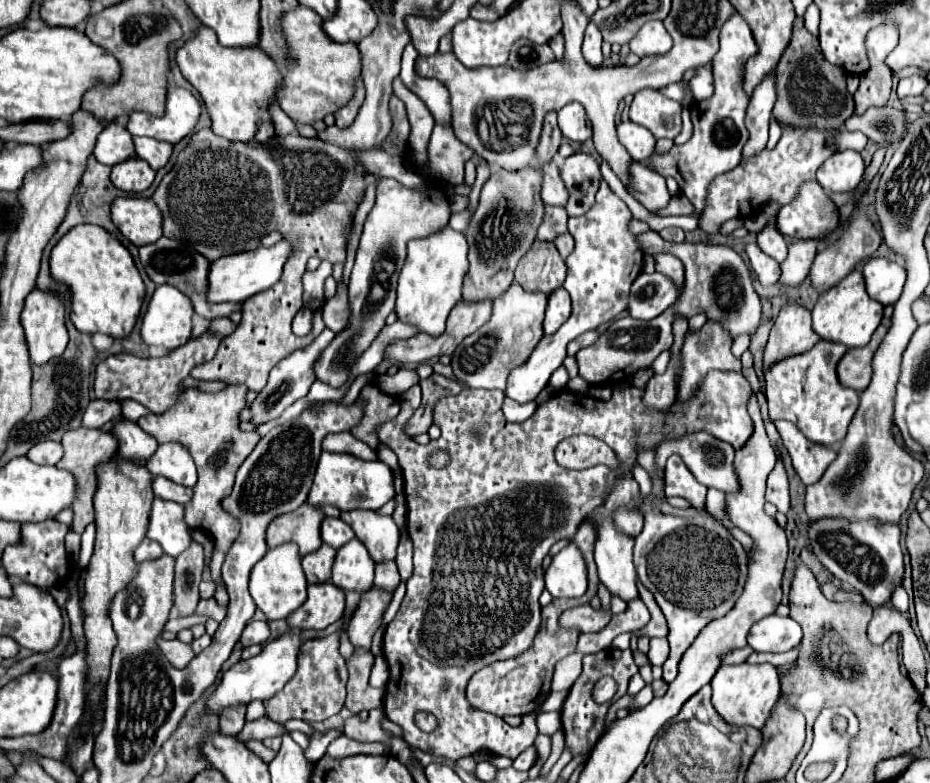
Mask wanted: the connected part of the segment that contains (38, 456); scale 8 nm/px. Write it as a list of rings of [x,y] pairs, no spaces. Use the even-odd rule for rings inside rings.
[[[47,441],[47,443],[37,443],[35,447],[31,447],[27,453],[27,459],[37,465],[55,465],[61,459],[61,455],[63,455],[61,443]]]

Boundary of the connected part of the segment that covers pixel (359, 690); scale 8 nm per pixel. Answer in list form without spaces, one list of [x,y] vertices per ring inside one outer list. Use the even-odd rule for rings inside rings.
[[[355,649],[355,655],[347,661],[349,683],[347,683],[345,707],[349,707],[353,713],[359,713],[363,709],[371,711],[375,707],[383,707],[383,691],[373,689],[369,685],[371,667],[373,667],[371,651]]]

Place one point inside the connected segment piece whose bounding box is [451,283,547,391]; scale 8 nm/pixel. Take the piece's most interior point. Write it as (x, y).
(484, 359)

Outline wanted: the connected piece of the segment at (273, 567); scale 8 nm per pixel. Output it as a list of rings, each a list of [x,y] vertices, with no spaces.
[[[285,543],[283,547],[267,551],[267,555],[251,571],[249,591],[257,609],[261,609],[267,619],[287,619],[297,607],[305,603],[307,581],[301,569],[301,557],[295,543]]]

